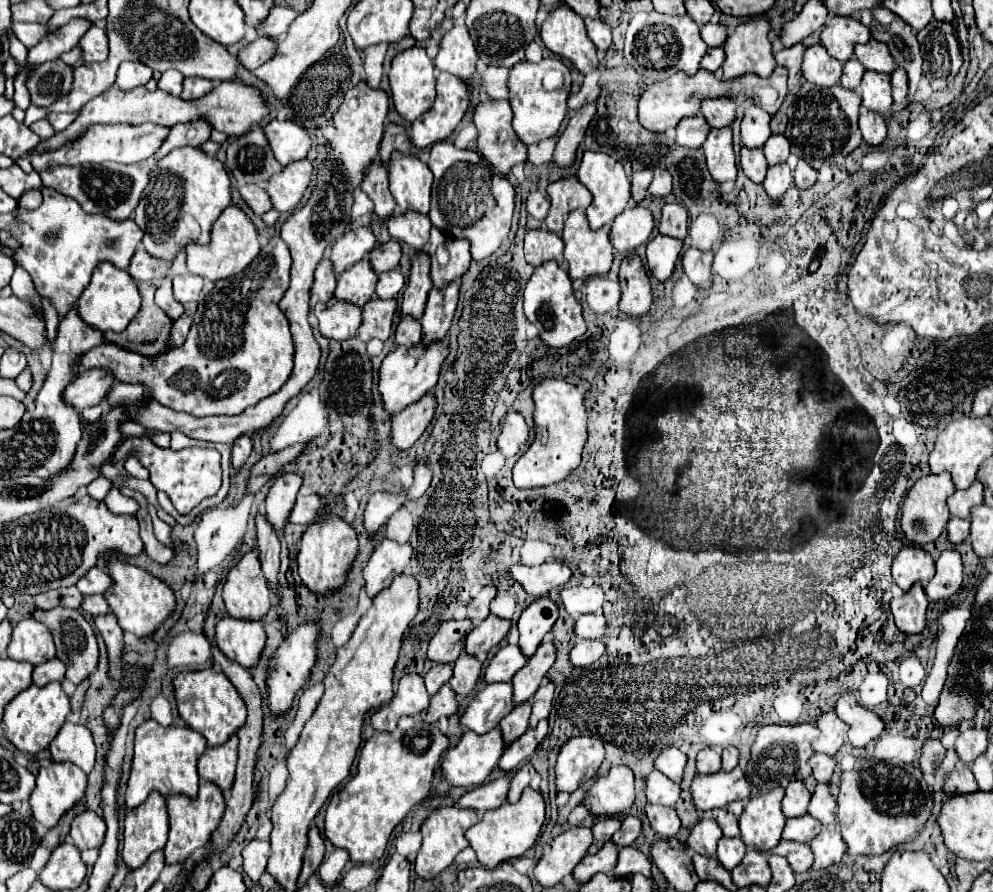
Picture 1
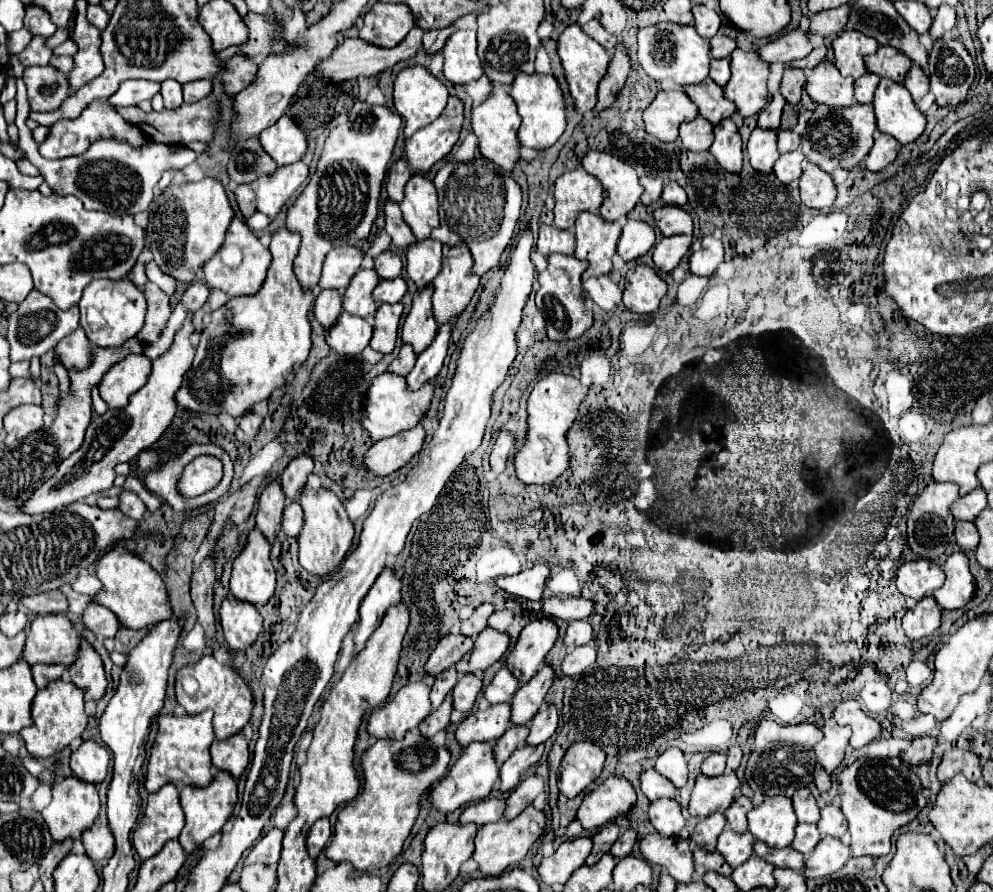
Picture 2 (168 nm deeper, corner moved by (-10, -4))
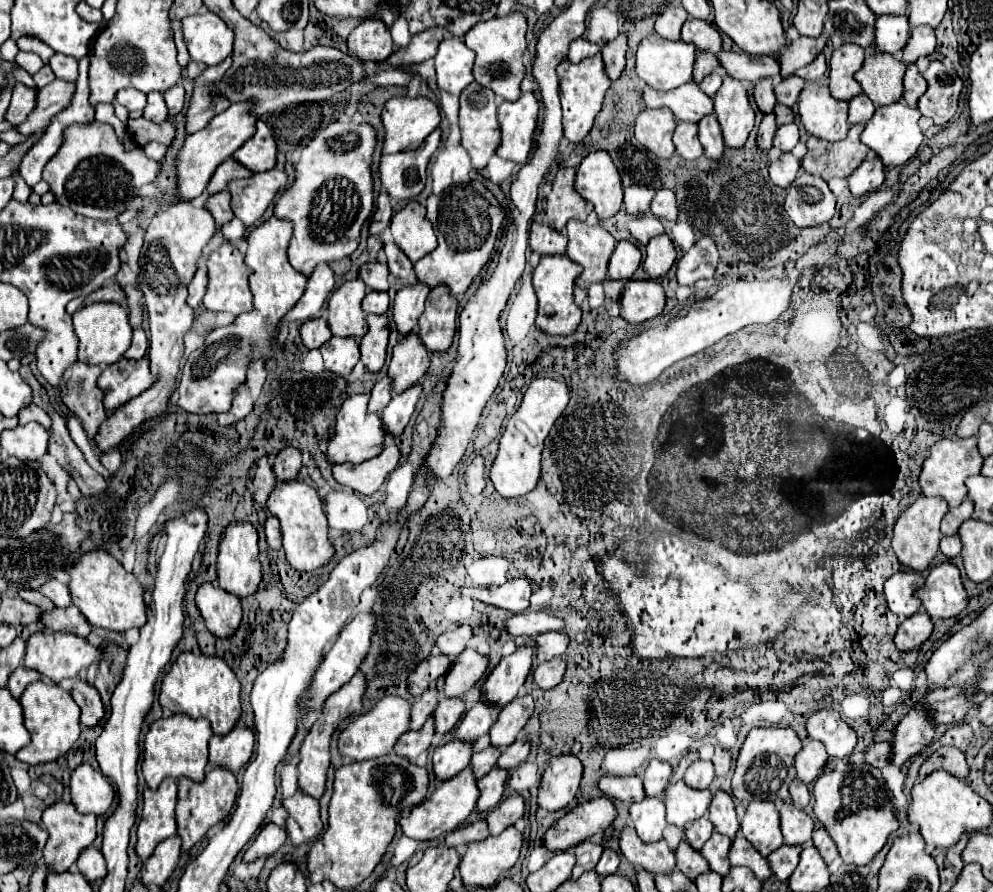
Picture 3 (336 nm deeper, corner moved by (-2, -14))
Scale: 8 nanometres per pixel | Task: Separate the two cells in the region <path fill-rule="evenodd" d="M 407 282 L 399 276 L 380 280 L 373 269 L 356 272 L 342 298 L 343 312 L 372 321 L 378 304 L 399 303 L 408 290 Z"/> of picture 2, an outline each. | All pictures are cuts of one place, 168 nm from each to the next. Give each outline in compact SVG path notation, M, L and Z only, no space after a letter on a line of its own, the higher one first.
M360 269L356 272L342 298L343 312L372 321L377 311L377 304L372 300L372 291L378 285L376 271L373 269Z
M399 276L393 279L380 280L372 291L372 300L376 304L399 303L408 290L407 282Z

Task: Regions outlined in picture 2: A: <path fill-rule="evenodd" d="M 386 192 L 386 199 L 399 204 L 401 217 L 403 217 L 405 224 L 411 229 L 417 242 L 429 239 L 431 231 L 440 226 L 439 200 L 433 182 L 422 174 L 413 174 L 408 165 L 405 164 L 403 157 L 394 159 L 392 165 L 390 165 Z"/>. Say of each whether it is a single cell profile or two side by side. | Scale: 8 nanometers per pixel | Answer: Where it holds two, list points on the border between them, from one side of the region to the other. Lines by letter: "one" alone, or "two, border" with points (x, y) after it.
A: two, border (413, 174), (405, 182), (400, 203)

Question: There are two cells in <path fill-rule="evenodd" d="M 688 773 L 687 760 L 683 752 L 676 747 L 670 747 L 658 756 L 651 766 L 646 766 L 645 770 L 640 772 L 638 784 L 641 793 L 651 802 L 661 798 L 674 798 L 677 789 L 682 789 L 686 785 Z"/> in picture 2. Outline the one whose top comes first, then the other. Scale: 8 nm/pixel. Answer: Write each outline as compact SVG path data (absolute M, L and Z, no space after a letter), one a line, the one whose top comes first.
M670 747L653 761L653 769L665 777L665 780L682 789L688 779L687 760L680 749Z
M646 766L645 770L640 772L638 784L641 793L644 793L651 802L676 796L676 786L665 780L665 777L656 772L652 766Z

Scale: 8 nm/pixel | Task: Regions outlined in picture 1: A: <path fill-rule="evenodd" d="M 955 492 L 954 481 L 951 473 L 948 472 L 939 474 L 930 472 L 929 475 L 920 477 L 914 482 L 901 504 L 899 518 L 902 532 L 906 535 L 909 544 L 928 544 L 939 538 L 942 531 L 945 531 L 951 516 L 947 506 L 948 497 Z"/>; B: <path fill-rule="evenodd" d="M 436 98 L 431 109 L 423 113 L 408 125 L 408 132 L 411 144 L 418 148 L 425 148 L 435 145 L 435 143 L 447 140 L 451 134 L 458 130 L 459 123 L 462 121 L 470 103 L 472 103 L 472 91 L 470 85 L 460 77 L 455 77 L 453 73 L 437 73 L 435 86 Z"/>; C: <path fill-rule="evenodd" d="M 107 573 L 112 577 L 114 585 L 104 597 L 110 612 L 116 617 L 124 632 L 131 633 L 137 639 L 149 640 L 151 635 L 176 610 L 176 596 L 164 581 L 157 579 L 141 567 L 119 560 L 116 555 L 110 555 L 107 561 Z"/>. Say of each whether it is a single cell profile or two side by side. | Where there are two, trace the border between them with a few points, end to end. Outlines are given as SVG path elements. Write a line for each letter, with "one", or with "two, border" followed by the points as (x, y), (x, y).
A: one
B: one
C: one

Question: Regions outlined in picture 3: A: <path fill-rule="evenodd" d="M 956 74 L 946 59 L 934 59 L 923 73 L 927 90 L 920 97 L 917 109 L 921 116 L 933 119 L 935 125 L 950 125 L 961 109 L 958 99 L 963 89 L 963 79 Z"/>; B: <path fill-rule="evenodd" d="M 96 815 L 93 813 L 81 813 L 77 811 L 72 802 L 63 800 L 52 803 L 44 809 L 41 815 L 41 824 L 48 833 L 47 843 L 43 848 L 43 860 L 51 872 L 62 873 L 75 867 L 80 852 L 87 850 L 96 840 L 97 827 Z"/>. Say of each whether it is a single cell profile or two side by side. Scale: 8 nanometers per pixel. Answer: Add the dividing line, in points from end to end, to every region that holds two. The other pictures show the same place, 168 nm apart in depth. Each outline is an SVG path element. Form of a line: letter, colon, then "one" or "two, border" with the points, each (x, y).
A: one
B: one

